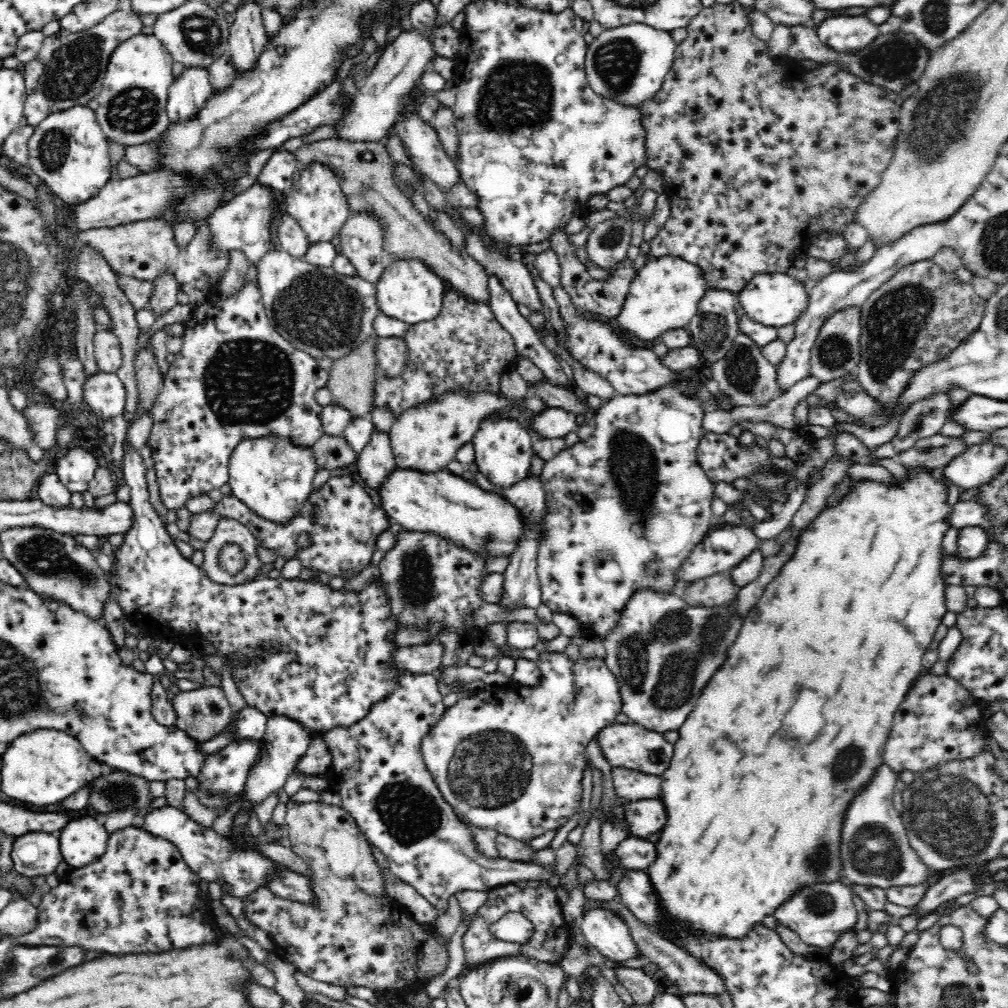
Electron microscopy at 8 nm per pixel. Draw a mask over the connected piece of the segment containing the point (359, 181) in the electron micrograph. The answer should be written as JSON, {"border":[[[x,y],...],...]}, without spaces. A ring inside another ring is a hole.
{"border":[[[324,138],[318,142],[306,142],[293,153],[299,167],[306,167],[315,162],[327,166],[336,175],[343,187],[344,194],[352,212],[372,209],[384,222],[387,228],[387,239],[384,244],[387,261],[420,257],[427,261],[441,277],[446,279],[450,288],[463,294],[468,300],[486,305],[491,304],[488,289],[488,271],[472,255],[460,246],[452,245],[441,231],[422,216],[412,203],[395,187],[392,181],[394,161],[386,150],[384,141],[350,142],[336,138]]]}

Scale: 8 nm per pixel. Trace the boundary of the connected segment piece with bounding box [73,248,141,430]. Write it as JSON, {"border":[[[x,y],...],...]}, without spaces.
{"border":[[[84,248],[78,253],[75,258],[76,269],[73,274],[73,279],[84,279],[90,283],[93,288],[93,292],[99,294],[101,298],[101,305],[108,312],[112,326],[114,326],[114,332],[119,340],[122,360],[120,366],[117,368],[117,376],[124,384],[126,389],[126,404],[124,404],[124,410],[122,415],[126,420],[127,430],[132,428],[132,425],[137,421],[137,413],[141,408],[140,403],[140,390],[138,389],[138,382],[136,377],[136,354],[138,354],[138,340],[140,340],[140,326],[136,322],[136,309],[134,305],[129,301],[129,298],[124,294],[124,291],[119,287],[117,283],[117,273],[115,273],[109,264],[91,248]]]}

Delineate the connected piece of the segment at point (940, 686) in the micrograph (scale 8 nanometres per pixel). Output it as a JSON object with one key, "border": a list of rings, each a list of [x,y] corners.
{"border":[[[925,671],[918,677],[915,684],[906,694],[904,702],[900,704],[894,716],[894,724],[890,730],[890,736],[886,740],[883,750],[883,762],[894,769],[895,773],[902,770],[912,770],[915,774],[929,773],[940,768],[946,762],[954,760],[968,760],[976,758],[980,754],[992,754],[994,746],[990,744],[990,736],[980,734],[980,707],[977,698],[966,690],[960,682],[950,677],[949,674],[936,676]]]}

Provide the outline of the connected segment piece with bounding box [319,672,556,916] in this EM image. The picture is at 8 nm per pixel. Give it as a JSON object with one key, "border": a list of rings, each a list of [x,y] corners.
{"border":[[[404,672],[396,676],[392,692],[376,701],[360,720],[348,726],[334,725],[319,734],[332,759],[330,768],[338,774],[330,789],[340,794],[341,807],[354,817],[366,838],[388,858],[392,873],[400,881],[412,885],[438,910],[439,916],[446,913],[449,898],[456,892],[488,892],[517,881],[549,881],[556,868],[555,865],[542,866],[532,862],[510,861],[499,856],[485,856],[475,839],[474,829],[444,799],[423,755],[424,736],[442,720],[447,711],[442,703],[440,685],[438,676],[434,674]]]}

